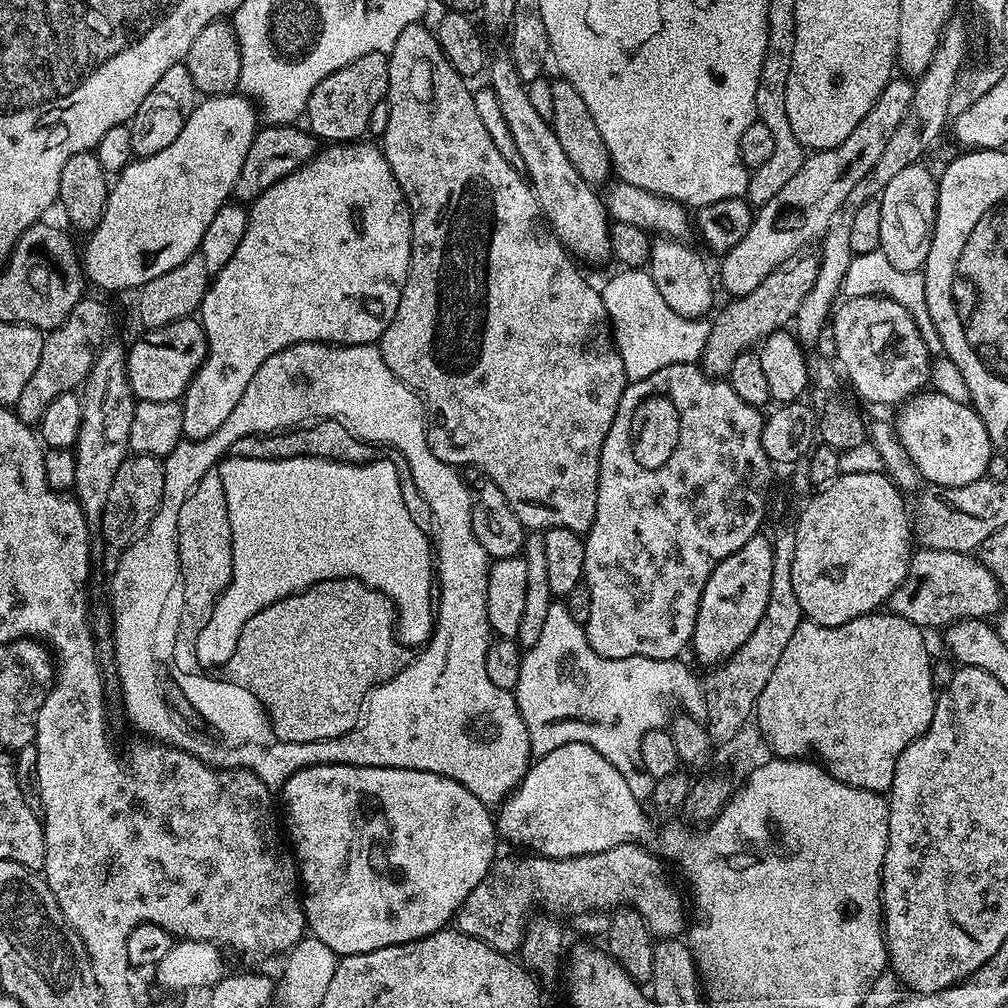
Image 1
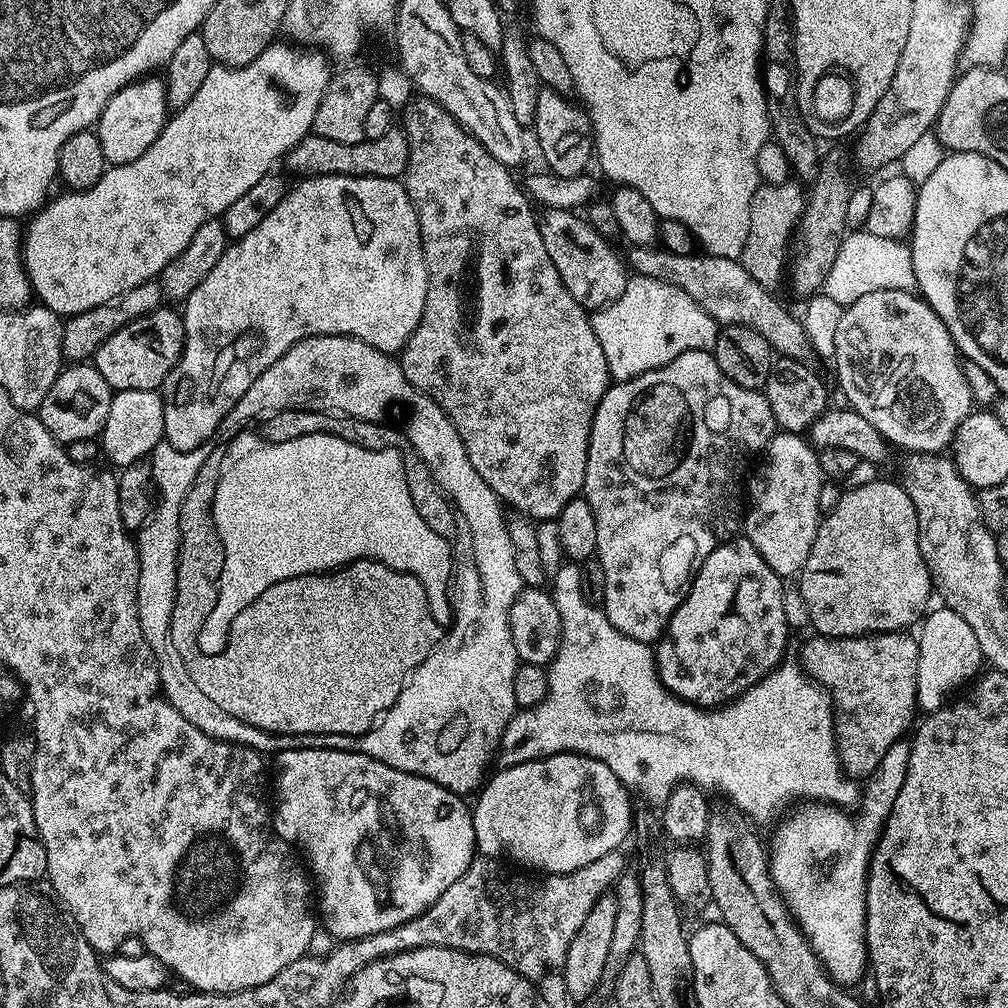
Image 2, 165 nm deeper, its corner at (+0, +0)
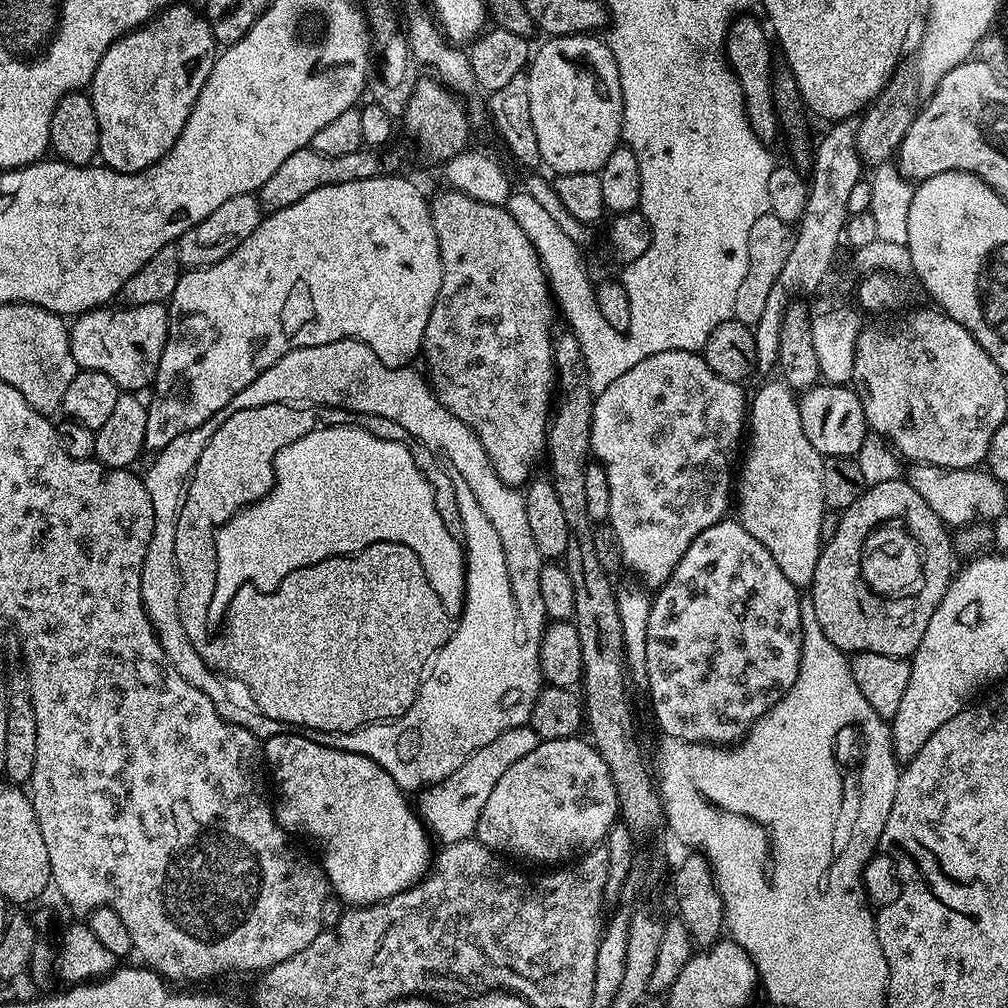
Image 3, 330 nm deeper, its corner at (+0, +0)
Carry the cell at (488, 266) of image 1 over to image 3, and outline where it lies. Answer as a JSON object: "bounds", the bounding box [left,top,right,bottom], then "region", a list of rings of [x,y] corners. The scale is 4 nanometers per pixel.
{"bounds":[422,190,558,486],"region":[[[455,190],[444,191],[448,192],[440,192],[436,197],[433,195],[430,200],[432,221],[438,238],[440,261],[444,273],[442,274],[442,286],[438,290],[438,298],[434,302],[434,310],[430,314],[430,322],[426,322],[424,331],[422,361],[424,360],[425,366],[428,367],[426,376],[430,381],[432,391],[436,393],[438,402],[442,402],[442,406],[446,406],[446,410],[450,410],[450,414],[454,414],[454,418],[462,418],[462,422],[466,422],[466,426],[470,426],[470,430],[478,438],[478,442],[482,442],[482,450],[486,450],[486,458],[490,458],[490,466],[498,474],[501,482],[513,486],[524,486],[529,483],[530,477],[533,475],[531,472],[532,467],[536,464],[536,459],[539,456],[541,459],[542,445],[546,440],[546,425],[550,420],[550,405],[553,403],[554,389],[558,384],[556,363],[552,357],[554,297],[549,291],[547,274],[544,273],[538,253],[526,234],[522,232],[522,227],[518,226],[518,222],[508,213],[507,207],[499,208],[482,202],[474,202],[474,198]]]}

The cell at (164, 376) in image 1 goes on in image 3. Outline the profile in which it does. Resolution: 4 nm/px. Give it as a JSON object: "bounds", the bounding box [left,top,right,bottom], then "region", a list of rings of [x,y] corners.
{"bounds":[68,304,168,394],"region":[[[133,304],[131,306],[101,306],[91,312],[82,312],[71,321],[68,337],[77,369],[101,372],[128,394],[143,393],[143,388],[153,383],[162,362],[162,350],[168,337],[168,309],[164,304]]]}

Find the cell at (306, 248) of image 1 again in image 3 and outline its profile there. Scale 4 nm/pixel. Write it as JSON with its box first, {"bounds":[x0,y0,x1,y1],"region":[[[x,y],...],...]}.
{"bounds":[145,174,444,449],"region":[[[381,174],[374,178],[366,178],[362,182],[342,182],[342,186],[322,186],[306,194],[306,198],[294,202],[294,206],[286,206],[277,212],[267,213],[254,230],[254,234],[250,234],[250,238],[246,238],[246,242],[239,244],[226,258],[214,262],[209,268],[193,268],[181,275],[178,286],[174,286],[172,299],[166,304],[168,337],[154,381],[156,401],[147,405],[145,449],[165,448],[178,434],[202,426],[206,418],[210,418],[215,412],[227,406],[230,398],[234,398],[234,394],[246,390],[246,386],[250,386],[250,382],[254,382],[254,378],[258,378],[262,370],[270,370],[270,366],[274,366],[278,358],[299,348],[322,346],[339,340],[361,340],[366,346],[370,346],[370,350],[374,350],[374,354],[378,354],[383,364],[391,368],[409,367],[413,363],[411,360],[421,355],[426,322],[430,322],[430,314],[434,310],[438,290],[442,286],[444,271],[429,197],[427,195],[424,197],[420,193],[420,188],[414,181],[400,175]]]}

